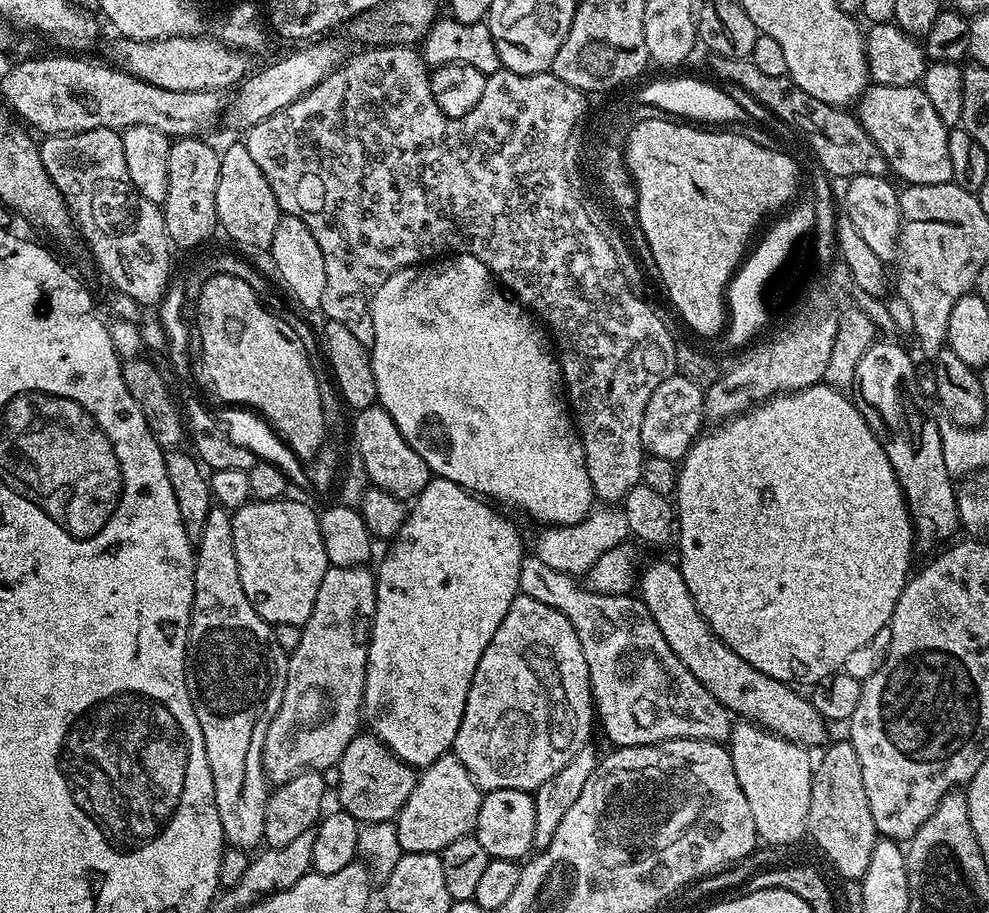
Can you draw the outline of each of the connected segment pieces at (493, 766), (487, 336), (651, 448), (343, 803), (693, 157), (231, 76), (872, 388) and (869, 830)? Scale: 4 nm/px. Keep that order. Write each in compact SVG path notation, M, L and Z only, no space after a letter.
M517 594L506 610L506 618L494 630L490 646L478 658L478 670L470 682L462 726L454 738L451 751L470 770L470 778L484 792L522 790L535 793L542 782L554 778L578 750L589 747L594 728L592 683L582 654L582 642L574 634L574 626L558 610L534 598Z
M468 252L448 254L443 258L436 258L431 262L403 268L390 274L390 278L386 278L382 286L378 286L372 299L372 321L374 322L374 342L370 351L379 407L387 410L390 418L394 418L394 426L402 430L402 438L406 438L406 442L410 442L410 446L420 455L422 462L426 462L433 477L454 482L481 497L491 498L493 501L501 500L504 504L513 504L514 507L522 508L530 515L540 518L543 521L542 524L546 526L576 524L593 511L594 497L590 474L586 470L584 443L580 441L578 429L570 415L570 405L566 399L564 387L564 374L560 370L557 353L550 347L545 329L538 323L537 317L519 300L502 290L501 285L494 279L493 272L478 257Z
M679 374L666 378L662 382L662 386L658 386L658 390L654 390L654 394L650 394L650 402L646 402L646 414L642 414L642 446L648 456L666 458L673 462L683 461L684 455L691 450L701 435L702 429L705 427L703 424L706 424L704 394L703 387Z
M357 734L346 746L334 775L339 807L361 825L367 825L395 821L402 806L406 806L406 798L410 798L410 790L414 790L418 772L399 760L377 736Z
M672 118L661 120L648 120L634 123L628 130L626 143L623 146L624 161L631 172L632 181L636 185L636 220L640 223L640 232L644 235L644 240L648 243L648 252L652 255L652 260L656 263L656 268L660 271L660 280L664 283L664 288L668 291L668 296L672 299L672 304L676 307L676 312L697 332L700 336L715 337L726 324L726 289L741 261L744 260L754 237L757 235L760 223L767 218L771 212L779 213L784 203L788 199L791 201L798 192L798 173L796 174L796 164L784 152L779 152L776 148L767 148L764 144L759 144L756 140L751 140L751 135L739 136L727 130L705 130L700 126L693 126L688 122L677 122Z
M175 36L165 40L116 38L112 44L113 58L111 57L111 59L114 61L115 67L121 68L140 80L150 82L154 86L162 86L162 90L224 92L235 89L249 71L249 57L243 51L228 47L219 39L204 39L200 36Z
M877 339L869 346L858 362L854 383L854 403L856 409L866 418L870 430L878 438L882 450L886 450L886 458L890 458L890 466L894 466L894 474L900 489L904 492L904 501L908 504L908 514L912 518L912 531L917 545L928 548L939 540L951 541L952 535L960 528L960 515L956 501L957 485L954 477L946 470L946 458L942 458L942 438L938 434L938 426L933 422L929 409L924 409L926 397L920 388L921 377L916 376L916 364L912 356L900 344L891 344L888 340Z
M847 738L831 744L823 749L824 757L817 759L814 764L807 835L810 840L814 840L842 877L858 882L873 867L878 833L873 815L870 814L870 802L866 802L866 785L862 783L862 765L858 762L858 750L854 750L852 741Z

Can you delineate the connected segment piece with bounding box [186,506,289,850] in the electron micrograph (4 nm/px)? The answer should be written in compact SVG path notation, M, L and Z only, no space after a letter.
M213 506L206 514L206 526L202 526L202 538L195 541L194 598L192 621L188 623L188 693L202 730L206 746L206 762L210 762L210 774L214 778L214 802L218 806L218 818L222 822L225 841L233 848L259 849L264 844L266 830L266 802L269 785L260 763L264 735L272 715L278 710L282 694L286 690L289 653L283 652L276 641L273 625L267 624L254 610L246 590L242 590L242 578L238 574L238 558L234 558L234 530L232 512Z

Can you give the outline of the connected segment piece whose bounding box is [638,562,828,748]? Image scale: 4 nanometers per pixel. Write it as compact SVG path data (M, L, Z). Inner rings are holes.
M654 562L649 567L647 565L638 577L638 596L650 610L655 625L661 630L670 650L674 650L679 661L725 709L745 721L757 723L785 740L807 748L814 748L820 743L823 745L827 741L827 723L805 695L800 696L796 693L799 691L791 685L754 669L754 666L739 658L734 650L730 650L713 634L695 606L685 579L675 563Z

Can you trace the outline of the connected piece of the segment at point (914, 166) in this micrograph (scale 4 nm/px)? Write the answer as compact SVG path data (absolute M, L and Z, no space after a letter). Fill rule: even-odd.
M872 84L858 101L858 119L870 134L870 138L882 150L889 169L904 179L905 185L946 184L951 181L950 158L948 157L949 129L938 118L930 98L923 88L910 86L882 86Z

